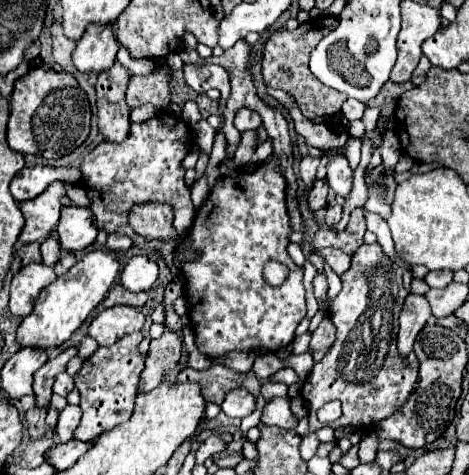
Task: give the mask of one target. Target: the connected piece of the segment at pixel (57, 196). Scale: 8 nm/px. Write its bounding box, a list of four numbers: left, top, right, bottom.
[19,181,67,243]

